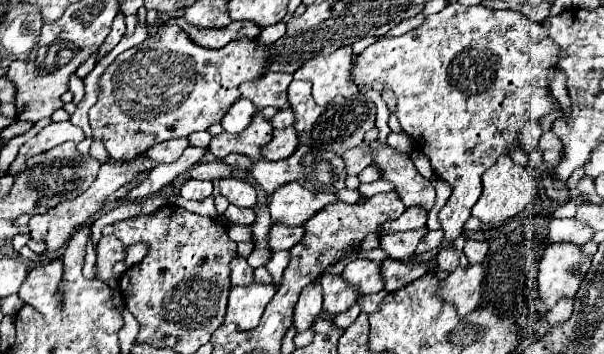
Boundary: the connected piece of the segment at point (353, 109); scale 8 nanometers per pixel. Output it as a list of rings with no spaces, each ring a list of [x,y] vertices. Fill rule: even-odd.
[[[293,80],[288,87],[288,99],[292,111],[296,115],[294,129],[298,133],[298,141],[310,145],[312,149],[324,149],[336,155],[342,155],[348,149],[354,149],[364,139],[364,133],[374,127],[376,107],[372,101],[358,95],[354,101],[346,101],[344,105],[328,105],[322,107],[311,95],[312,84],[309,81]]]

